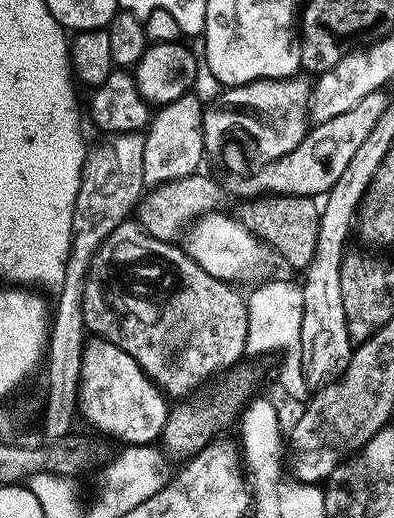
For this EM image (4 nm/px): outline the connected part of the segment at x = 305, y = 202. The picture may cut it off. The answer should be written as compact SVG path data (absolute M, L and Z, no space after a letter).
M268 195L254 199L252 206L243 206L237 217L254 235L264 241L295 270L303 272L316 254L320 224L323 221L318 202L310 195Z

